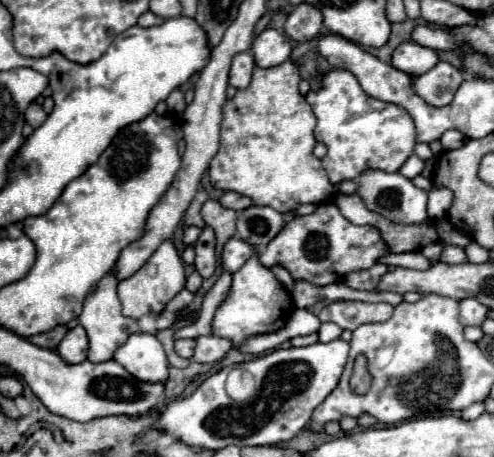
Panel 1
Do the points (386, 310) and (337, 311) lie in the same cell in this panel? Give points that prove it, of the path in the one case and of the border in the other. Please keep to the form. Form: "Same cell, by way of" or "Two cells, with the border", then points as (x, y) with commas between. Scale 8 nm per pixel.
Same cell, by way of (368, 311), (348, 305)

